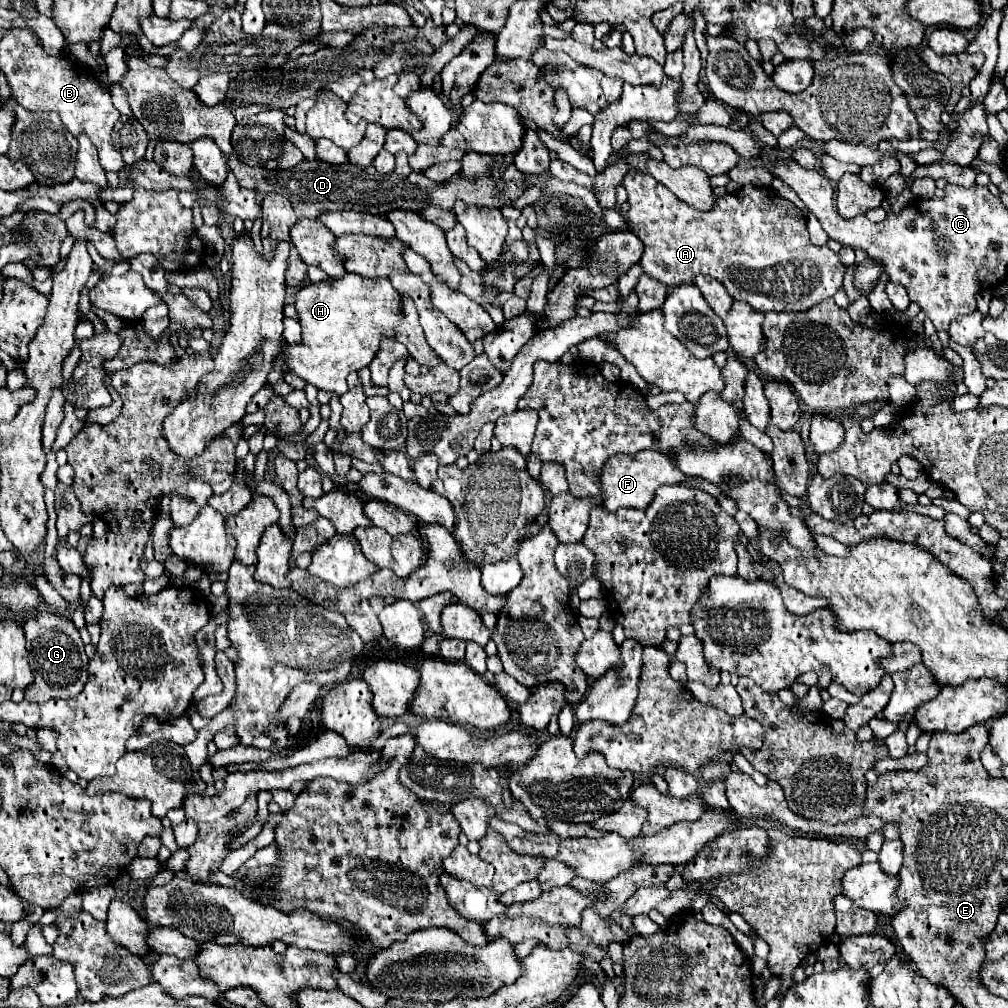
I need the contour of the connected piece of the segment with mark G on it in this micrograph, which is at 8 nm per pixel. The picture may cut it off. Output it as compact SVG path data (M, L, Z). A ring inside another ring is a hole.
M35 611L23 621L29 663L33 667L33 683L25 691L27 701L43 703L55 697L75 697L87 683L87 661L89 657L83 651L83 641L79 637L77 627L65 615L51 611Z

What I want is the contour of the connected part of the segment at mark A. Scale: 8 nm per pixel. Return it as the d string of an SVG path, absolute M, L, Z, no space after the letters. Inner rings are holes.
M629 171L623 179L623 187L627 189L627 227L643 241L645 253L639 261L645 275L669 285L677 287L679 283L693 283L695 275L709 275L719 279L727 293L755 307L759 313L769 311L807 311L821 301L831 299L843 285L845 267L839 261L837 253L829 247L817 247L809 241L807 219L801 209L797 209L791 201L779 197L775 189L759 189L753 185L745 185L735 193L727 193L717 199L715 211L699 213L687 203L679 201L663 183L655 181L651 175L641 171Z

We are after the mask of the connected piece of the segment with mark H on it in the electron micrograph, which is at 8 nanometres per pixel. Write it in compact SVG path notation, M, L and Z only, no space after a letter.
M345 273L343 279L325 279L321 283L307 283L299 289L297 301L295 301L297 317L303 329L303 339L301 343L285 343L281 345L281 351L277 357L273 357L273 369L277 367L277 361L281 361L281 371L283 373L293 373L301 377L305 383L325 389L325 391L335 391L337 395L343 395L349 391L347 387L347 375L351 371L359 371L371 363L375 353L379 351L381 337L393 337L395 327L401 323L403 313L401 313L401 303L397 291L391 287L389 279L367 279L355 273Z

